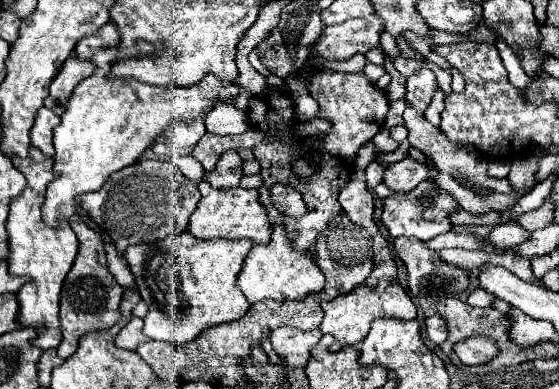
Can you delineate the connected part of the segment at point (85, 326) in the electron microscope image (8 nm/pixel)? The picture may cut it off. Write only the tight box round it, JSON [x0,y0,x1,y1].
[57,214,123,358]

